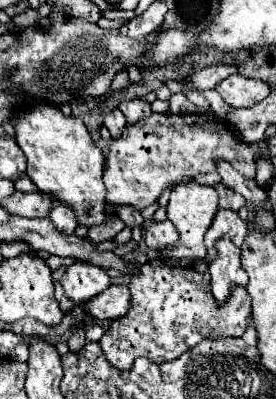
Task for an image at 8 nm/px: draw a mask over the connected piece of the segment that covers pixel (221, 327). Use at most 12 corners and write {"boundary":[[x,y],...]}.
{"boundary":[[203,259],[131,277],[129,313],[99,341],[129,371],[205,337],[241,337],[249,293],[217,307]]}

